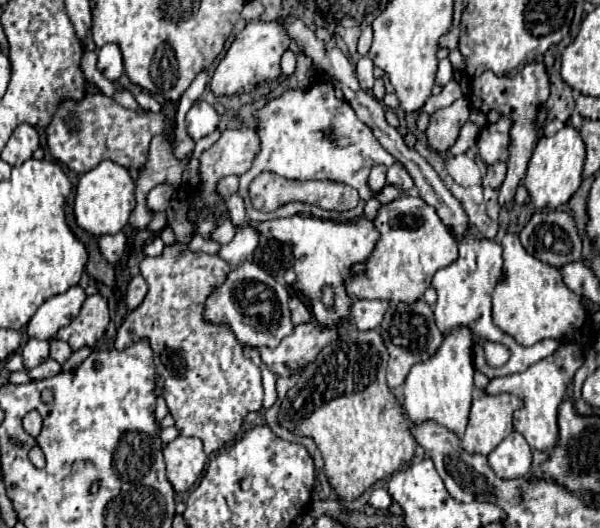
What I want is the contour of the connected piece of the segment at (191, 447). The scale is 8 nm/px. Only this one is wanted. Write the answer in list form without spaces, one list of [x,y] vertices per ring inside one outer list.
[[[179,435],[163,449],[163,453],[167,463],[167,479],[171,481],[173,489],[177,493],[191,489],[203,474],[207,461],[201,439]]]

